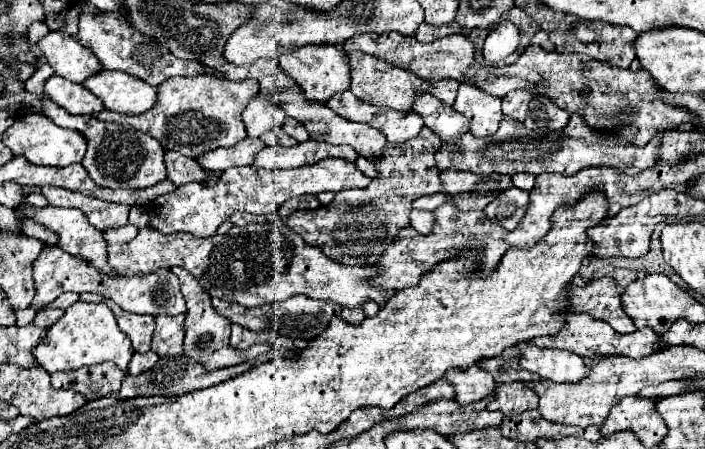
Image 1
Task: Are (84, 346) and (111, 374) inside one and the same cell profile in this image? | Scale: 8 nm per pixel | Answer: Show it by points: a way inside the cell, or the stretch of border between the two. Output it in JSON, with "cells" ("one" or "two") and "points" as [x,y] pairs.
{"cells":"two","points":[[51,374],[73,371],[104,361],[113,361],[116,365],[120,366],[120,369],[127,369]]}

